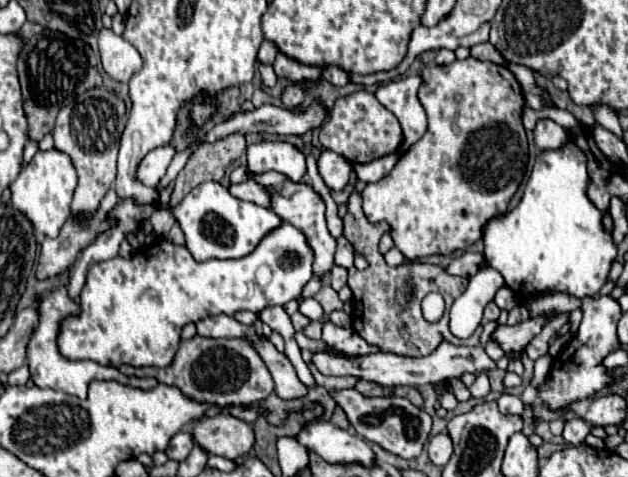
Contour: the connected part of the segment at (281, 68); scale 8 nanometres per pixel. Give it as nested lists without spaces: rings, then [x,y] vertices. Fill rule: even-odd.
[[[281,52],[277,54],[277,60],[275,60],[273,68],[275,68],[275,74],[277,74],[279,78],[289,80],[291,84],[301,84],[301,82],[317,82],[317,80],[321,78],[321,68],[299,64],[297,60],[291,60],[291,58],[283,56]]]

